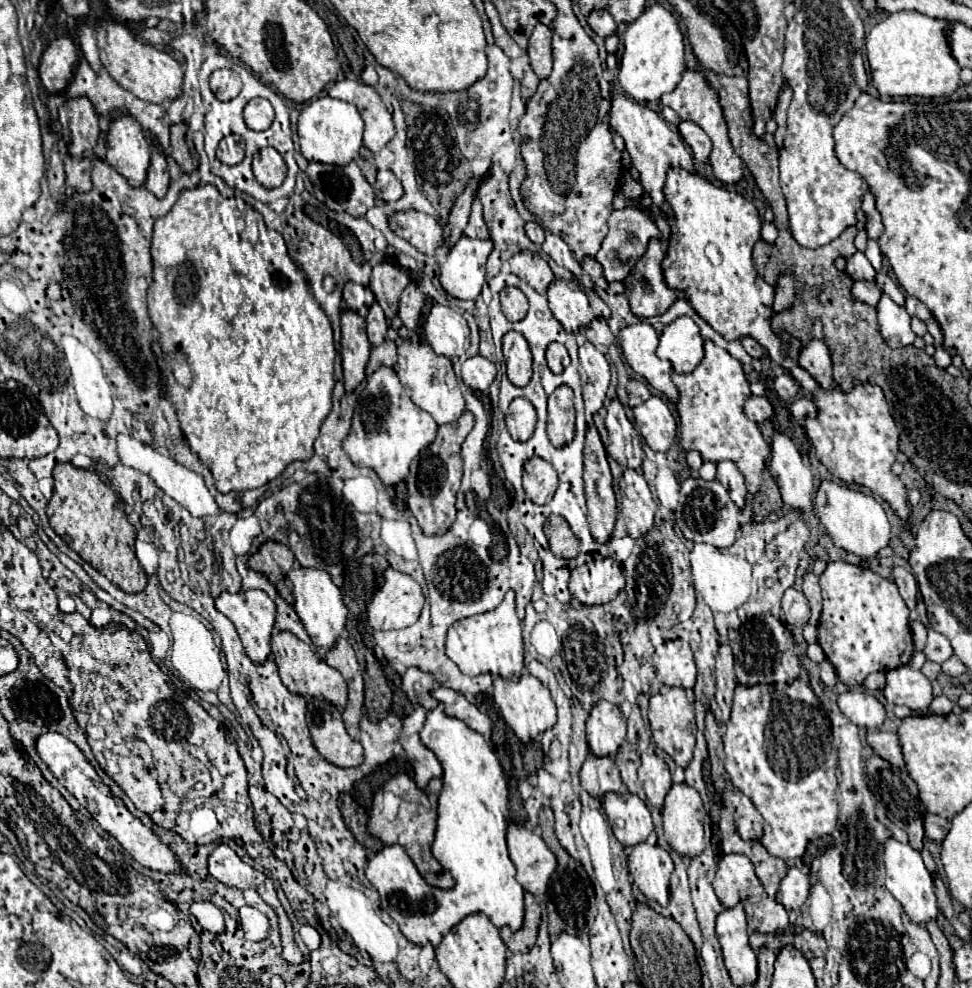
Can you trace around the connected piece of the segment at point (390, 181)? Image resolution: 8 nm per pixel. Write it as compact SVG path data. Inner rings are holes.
M379 170L375 182L375 194L383 202L393 202L403 196L403 186L391 170Z

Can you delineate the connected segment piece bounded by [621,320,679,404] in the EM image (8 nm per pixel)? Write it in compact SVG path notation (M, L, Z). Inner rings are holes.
M645 320L627 326L621 332L621 348L629 362L629 366L641 374L657 392L669 398L673 404L679 400L679 390L671 380L673 366L669 360L661 360L657 356L659 336L653 326Z

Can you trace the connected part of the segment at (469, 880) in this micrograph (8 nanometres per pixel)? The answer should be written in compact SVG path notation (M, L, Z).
M443 704L427 714L421 742L435 752L443 766L433 856L453 874L455 886L443 890L427 884L403 846L383 846L375 852L365 870L365 876L381 896L381 908L397 920L405 938L417 946L425 946L427 942L437 946L449 928L477 912L489 916L497 928L521 928L525 910L523 886L515 880L515 866L507 852L505 832L509 824L509 798L507 782L495 752L487 740L465 722L443 714Z

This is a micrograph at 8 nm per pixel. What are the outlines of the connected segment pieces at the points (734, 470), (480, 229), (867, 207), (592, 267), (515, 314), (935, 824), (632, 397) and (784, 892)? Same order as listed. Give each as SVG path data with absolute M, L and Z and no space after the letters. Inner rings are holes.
M729 462L717 464L717 480L727 488L729 496L737 504L737 508L743 508L747 490L745 490L745 482L743 482L739 468L735 464L729 464Z
M475 198L473 202L473 210L471 210L471 218L469 218L469 224L465 228L465 236L469 238L489 238L489 228L483 220L483 210L481 210L481 202Z
M869 190L865 192L861 210L863 210L865 216L867 216L865 230L867 230L869 238L875 238L875 240L877 240L877 238L881 236L881 232L883 232L883 222L881 222L881 214L879 214L879 210L877 210L877 206L875 206L875 196L873 196L873 192L869 192Z
M585 256L585 260L583 260L583 270L591 276L591 280L597 284L597 280L603 284L605 282L605 278L603 278L603 268L601 268L601 264L595 260L595 258L591 258L591 256Z
M505 288L505 292L501 292L501 306L503 306L503 314L511 322L523 320L529 308L527 298L519 288Z
M929 812L923 818L923 826L925 826L925 836L935 842L941 842L945 838L945 832L949 832L949 820Z
M631 380L631 382L627 384L627 394L629 394L629 406L631 406L631 408L637 406L637 404L643 404L643 402L651 396L647 384L641 382L641 380Z
M793 866L793 868L789 868L787 876L781 880L779 902L785 904L785 908L789 908L789 910L797 910L807 900L809 888L811 888L809 876Z

